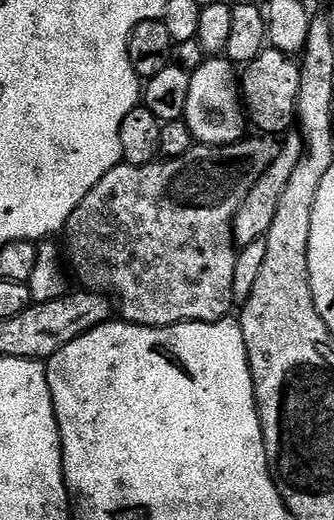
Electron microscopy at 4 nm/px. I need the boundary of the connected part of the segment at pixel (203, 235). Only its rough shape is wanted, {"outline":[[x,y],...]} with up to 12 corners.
{"outline":[[274,136],[112,168],[66,221],[138,326],[236,306],[234,217]]}

